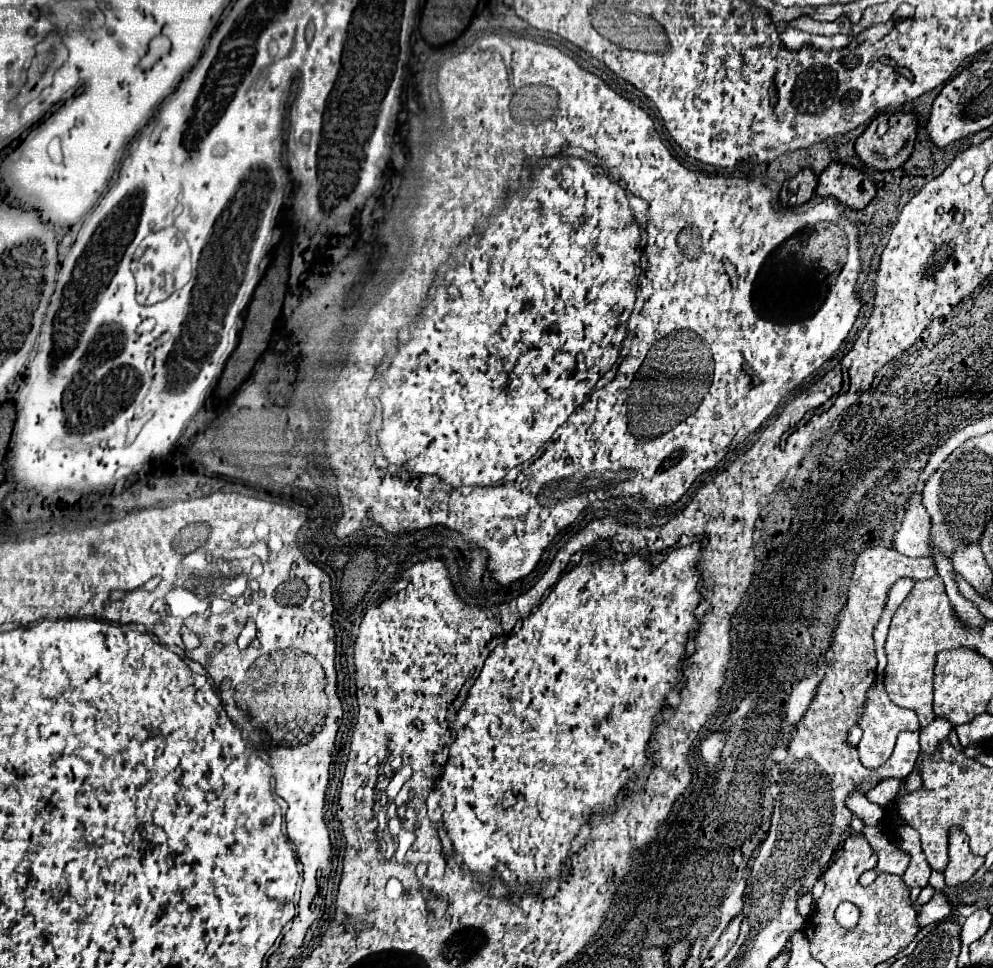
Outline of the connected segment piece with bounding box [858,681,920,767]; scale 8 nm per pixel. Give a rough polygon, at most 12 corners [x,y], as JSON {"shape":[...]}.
{"shape":[[882,681],[870,687],[862,765],[878,767],[892,755],[898,733],[920,729],[912,709],[898,707]]}

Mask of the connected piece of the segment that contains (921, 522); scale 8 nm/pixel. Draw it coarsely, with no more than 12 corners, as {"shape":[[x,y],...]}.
{"shape":[[920,491],[916,493],[894,533],[894,549],[908,557],[930,557],[930,517]]}

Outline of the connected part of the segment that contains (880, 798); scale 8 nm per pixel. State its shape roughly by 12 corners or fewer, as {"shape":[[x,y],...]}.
{"shape":[[898,779],[880,781],[868,791],[872,803],[886,807],[892,803]]}

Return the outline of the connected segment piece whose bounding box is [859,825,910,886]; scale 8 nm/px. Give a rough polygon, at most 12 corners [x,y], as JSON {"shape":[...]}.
{"shape":[[880,825],[863,834],[877,854],[872,873],[861,875],[868,886],[882,872],[904,875],[910,855],[900,851]]}

